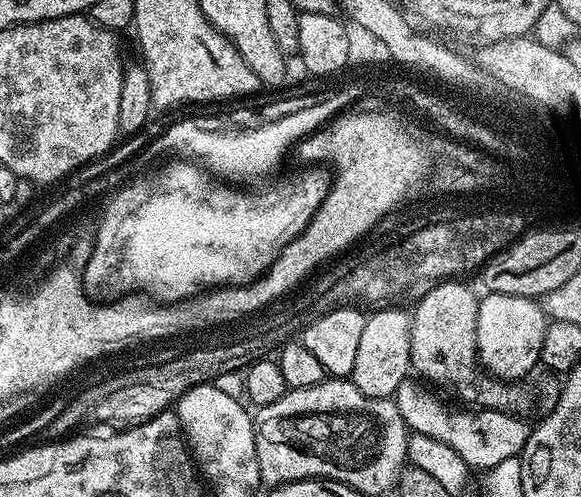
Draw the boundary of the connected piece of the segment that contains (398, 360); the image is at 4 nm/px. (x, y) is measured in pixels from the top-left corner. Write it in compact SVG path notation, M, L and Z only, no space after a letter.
M390 308L378 310L366 317L351 380L367 396L393 398L397 392L397 385L406 381L407 371L410 369L408 349L411 318L408 313L404 314L405 312L401 308Z

